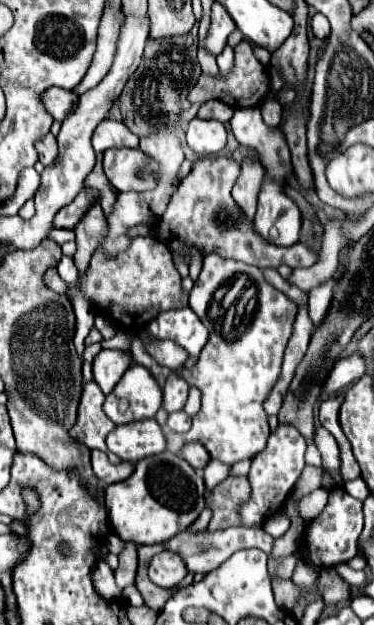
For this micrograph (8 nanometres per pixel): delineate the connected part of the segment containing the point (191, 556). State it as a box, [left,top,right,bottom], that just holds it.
[166,528,274,572]

